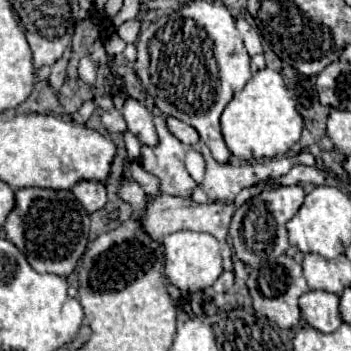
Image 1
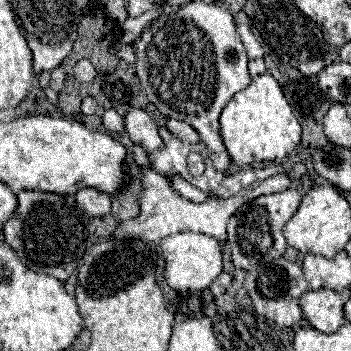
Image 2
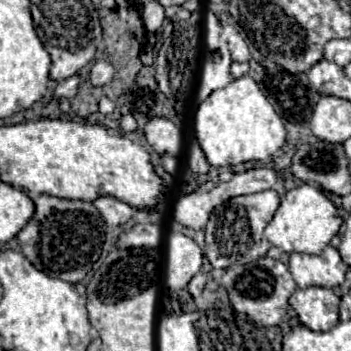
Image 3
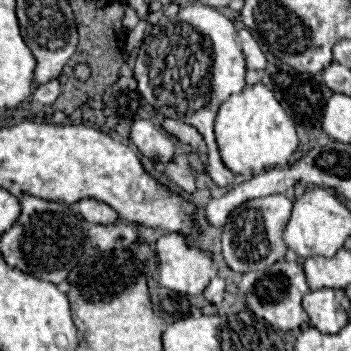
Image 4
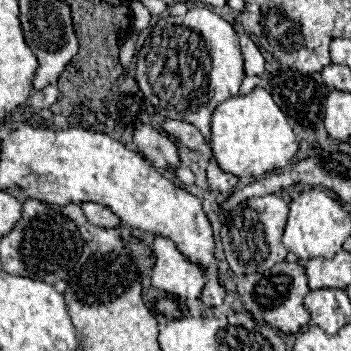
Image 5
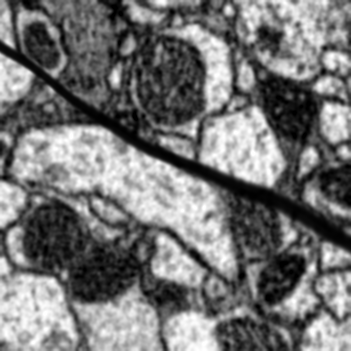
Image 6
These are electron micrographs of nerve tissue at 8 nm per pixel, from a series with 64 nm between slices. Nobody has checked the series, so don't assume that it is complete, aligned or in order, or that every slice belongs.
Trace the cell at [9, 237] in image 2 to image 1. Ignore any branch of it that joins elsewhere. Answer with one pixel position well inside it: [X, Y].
[51, 226]

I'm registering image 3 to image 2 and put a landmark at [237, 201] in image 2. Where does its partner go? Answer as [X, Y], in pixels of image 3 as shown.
[217, 198]

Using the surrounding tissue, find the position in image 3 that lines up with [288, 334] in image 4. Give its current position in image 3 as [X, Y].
[275, 332]

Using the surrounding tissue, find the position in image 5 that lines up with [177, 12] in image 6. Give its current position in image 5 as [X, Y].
[184, 1]

